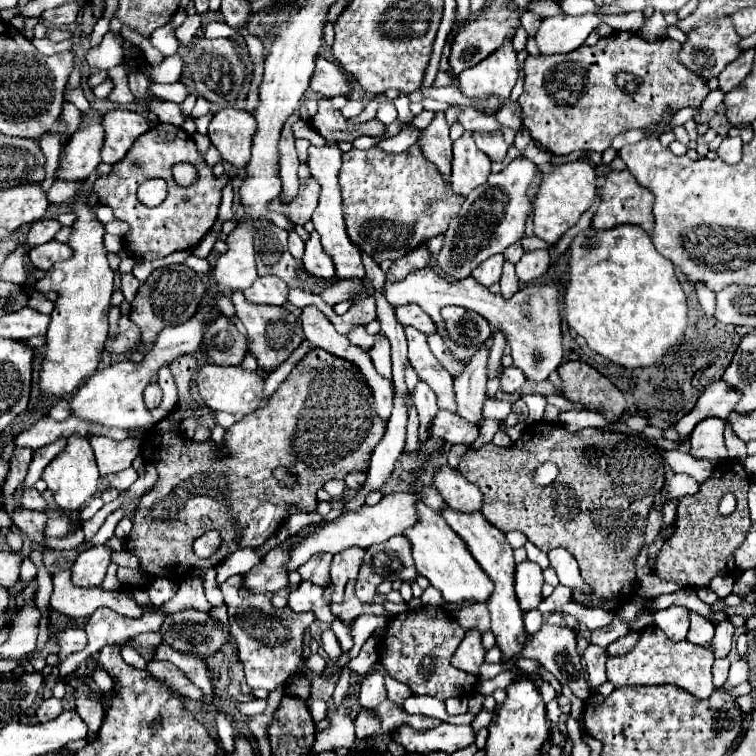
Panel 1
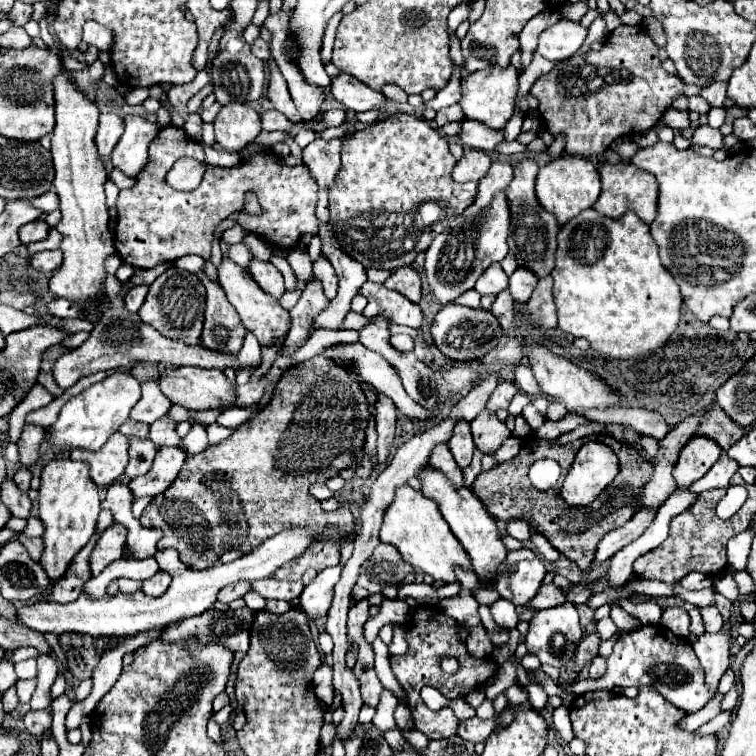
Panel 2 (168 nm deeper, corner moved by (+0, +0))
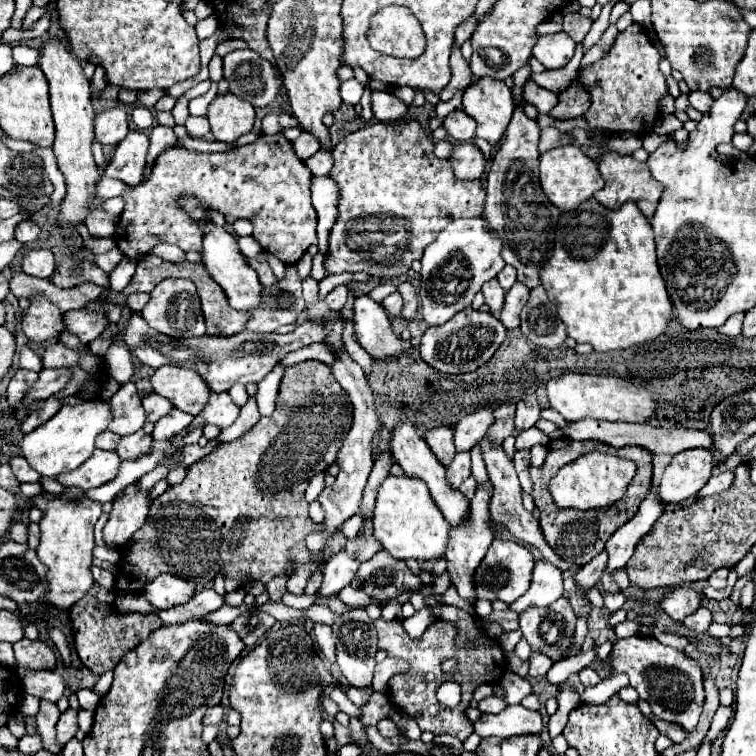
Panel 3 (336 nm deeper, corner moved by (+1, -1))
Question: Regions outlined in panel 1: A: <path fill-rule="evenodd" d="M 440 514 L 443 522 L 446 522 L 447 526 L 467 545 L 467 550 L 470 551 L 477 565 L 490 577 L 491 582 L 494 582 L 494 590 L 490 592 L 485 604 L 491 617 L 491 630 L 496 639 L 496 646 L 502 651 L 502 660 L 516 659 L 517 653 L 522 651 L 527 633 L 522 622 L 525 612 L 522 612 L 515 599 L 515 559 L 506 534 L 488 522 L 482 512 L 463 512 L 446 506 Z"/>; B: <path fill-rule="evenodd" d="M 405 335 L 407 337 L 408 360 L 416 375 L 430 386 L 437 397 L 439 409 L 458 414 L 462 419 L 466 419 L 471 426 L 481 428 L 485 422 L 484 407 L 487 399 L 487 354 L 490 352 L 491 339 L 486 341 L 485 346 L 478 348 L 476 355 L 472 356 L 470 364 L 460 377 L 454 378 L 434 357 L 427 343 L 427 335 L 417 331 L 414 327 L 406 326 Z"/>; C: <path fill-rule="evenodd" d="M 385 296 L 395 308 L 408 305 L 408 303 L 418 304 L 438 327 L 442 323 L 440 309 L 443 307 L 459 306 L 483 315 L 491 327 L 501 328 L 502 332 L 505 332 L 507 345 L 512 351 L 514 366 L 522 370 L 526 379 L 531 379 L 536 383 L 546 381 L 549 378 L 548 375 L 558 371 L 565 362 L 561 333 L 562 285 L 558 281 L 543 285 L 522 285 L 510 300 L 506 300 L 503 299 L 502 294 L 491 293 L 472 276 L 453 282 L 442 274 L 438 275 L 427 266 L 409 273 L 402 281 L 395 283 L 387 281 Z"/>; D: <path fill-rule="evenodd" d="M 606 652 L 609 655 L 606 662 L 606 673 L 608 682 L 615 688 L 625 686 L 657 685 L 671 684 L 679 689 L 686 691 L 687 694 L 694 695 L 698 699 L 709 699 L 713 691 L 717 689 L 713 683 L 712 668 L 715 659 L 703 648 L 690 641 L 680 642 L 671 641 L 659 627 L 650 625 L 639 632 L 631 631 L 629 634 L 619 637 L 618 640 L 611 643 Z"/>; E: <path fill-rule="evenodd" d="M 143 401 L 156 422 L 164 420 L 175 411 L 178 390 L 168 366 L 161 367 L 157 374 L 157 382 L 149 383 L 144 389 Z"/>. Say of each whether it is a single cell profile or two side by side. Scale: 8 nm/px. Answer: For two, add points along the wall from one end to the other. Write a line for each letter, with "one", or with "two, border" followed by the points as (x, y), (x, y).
A: one
B: two, border (455, 378), (453, 380), (453, 390), (457, 413)
C: one
D: two, border (639, 632), (637, 640), (629, 650), (624, 654), (609, 656)
E: two, border (157, 382), (162, 392), (162, 398), (157, 406), (149, 410)

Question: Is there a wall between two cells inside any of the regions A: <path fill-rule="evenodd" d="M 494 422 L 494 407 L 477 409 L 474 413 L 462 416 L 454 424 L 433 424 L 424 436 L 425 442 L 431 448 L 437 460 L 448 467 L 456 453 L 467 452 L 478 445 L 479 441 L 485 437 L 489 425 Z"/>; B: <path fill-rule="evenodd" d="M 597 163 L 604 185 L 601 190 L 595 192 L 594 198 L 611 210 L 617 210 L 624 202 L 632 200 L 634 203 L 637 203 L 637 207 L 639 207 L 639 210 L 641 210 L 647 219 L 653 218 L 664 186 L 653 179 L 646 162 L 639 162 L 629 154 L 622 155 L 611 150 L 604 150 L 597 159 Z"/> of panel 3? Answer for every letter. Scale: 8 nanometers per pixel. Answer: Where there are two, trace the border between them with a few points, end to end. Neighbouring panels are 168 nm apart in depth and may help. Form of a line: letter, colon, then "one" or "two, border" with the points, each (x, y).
A: two, border (453, 424), (453, 444), (456, 452)
B: one

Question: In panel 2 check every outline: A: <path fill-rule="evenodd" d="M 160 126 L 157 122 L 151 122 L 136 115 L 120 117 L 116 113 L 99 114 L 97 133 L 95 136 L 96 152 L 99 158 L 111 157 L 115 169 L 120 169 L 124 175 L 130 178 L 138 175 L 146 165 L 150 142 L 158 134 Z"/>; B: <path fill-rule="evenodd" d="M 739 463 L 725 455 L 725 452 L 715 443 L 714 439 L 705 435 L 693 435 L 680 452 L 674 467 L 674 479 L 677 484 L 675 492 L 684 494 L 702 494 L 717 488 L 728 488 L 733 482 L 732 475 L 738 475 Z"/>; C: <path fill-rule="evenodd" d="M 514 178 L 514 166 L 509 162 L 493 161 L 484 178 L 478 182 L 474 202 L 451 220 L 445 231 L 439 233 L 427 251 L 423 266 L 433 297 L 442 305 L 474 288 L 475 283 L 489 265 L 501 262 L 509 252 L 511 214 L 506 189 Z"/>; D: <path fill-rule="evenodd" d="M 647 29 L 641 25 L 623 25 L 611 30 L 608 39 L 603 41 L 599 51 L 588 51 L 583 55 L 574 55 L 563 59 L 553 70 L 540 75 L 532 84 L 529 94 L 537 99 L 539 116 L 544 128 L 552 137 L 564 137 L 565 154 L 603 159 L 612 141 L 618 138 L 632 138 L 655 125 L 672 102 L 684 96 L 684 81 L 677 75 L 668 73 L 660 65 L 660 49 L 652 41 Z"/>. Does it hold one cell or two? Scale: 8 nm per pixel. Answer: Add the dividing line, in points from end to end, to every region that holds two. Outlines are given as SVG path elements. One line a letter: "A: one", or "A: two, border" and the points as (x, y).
A: two, border (123, 118), (121, 135), (113, 146), (110, 155)
B: two, border (722, 451), (708, 470), (694, 482), (689, 485), (677, 486)
C: one
D: one

